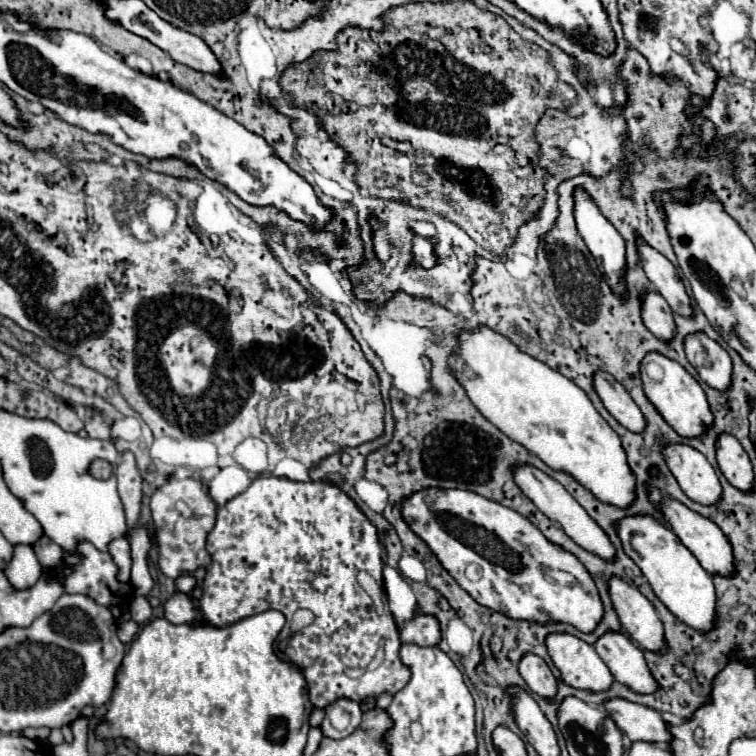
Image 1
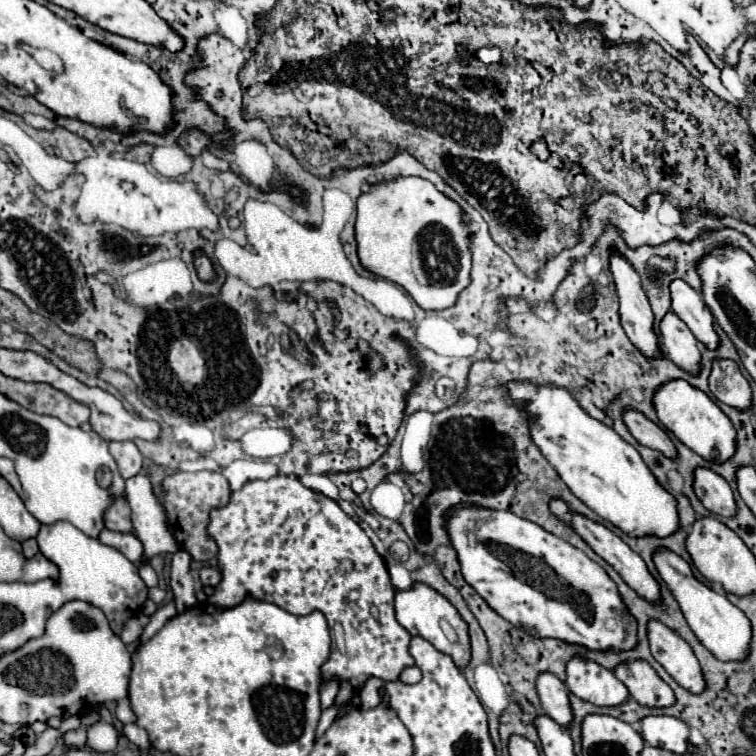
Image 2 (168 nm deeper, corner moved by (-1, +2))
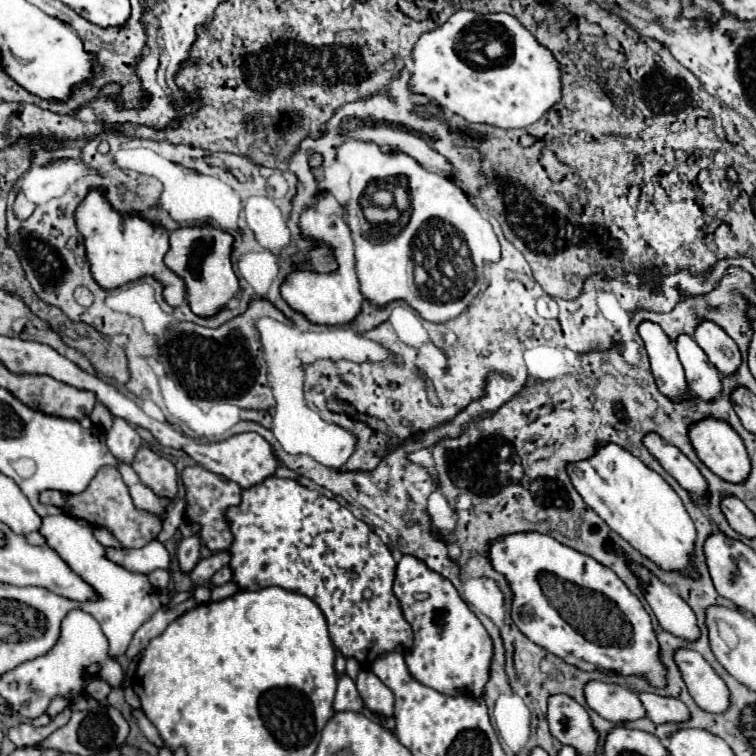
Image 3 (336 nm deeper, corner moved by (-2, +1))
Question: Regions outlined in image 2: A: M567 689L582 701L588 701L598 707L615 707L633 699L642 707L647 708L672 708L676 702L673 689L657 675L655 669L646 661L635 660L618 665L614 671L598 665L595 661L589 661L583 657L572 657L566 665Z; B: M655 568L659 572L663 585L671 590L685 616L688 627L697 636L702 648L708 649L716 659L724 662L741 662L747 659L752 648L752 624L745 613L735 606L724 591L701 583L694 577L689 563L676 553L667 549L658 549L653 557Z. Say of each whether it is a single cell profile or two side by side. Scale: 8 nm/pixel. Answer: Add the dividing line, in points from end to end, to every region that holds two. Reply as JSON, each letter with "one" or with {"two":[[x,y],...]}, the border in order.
{"A":{"two":[[614,671],[614,676],[627,689],[630,696]]},"B":"one"}

